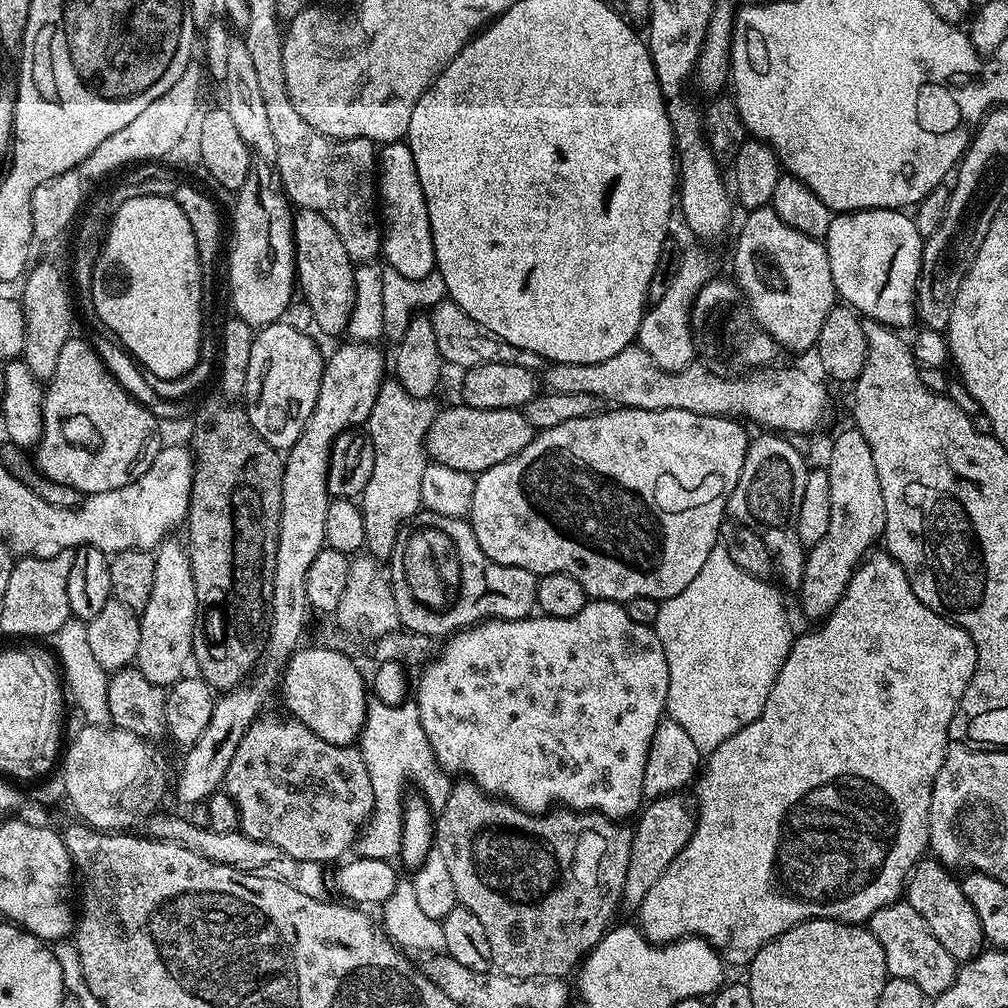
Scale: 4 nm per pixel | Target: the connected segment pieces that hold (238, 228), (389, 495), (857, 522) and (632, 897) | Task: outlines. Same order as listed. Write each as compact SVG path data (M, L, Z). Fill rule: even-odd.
M257 167L235 197L237 200L236 209L232 212L232 224L230 220L230 247L226 252L228 288L232 291L232 308L236 311L233 313L256 330L265 328L268 324L277 323L292 300L292 291L295 293L298 288L296 247L292 241L294 208L288 197L278 187L277 177L269 169L268 172L264 168Z
M388 378L378 390L374 410L370 410L366 434L374 446L374 474L370 474L370 482L366 482L363 492L358 497L358 503L362 514L362 526L366 526L364 548L381 562L391 557L401 528L422 508L422 474L430 462L424 450L424 439L438 411L437 405L434 406L432 403L431 399L414 399L410 394L406 394L406 390L402 390L396 379Z
M855 426L837 434L828 452L826 471L830 478L830 526L822 542L807 549L802 582L798 585L800 608L806 619L816 620L812 622L823 621L838 606L853 572L873 551L872 543L883 537L886 526L886 502L882 502L882 486L878 470L874 470L870 442Z
M673 794L661 796L647 803L637 817L632 831L630 846L630 866L626 866L626 886L622 897L623 911L635 913L640 903L650 894L650 886L666 874L670 862L688 845L695 828L695 813L691 805L682 798L683 795Z

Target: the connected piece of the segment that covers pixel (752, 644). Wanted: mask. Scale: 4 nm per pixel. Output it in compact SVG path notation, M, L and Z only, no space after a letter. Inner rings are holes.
M717 546L710 550L710 558L706 558L694 582L690 582L682 594L660 601L654 627L670 670L666 712L690 734L702 754L710 754L722 746L726 738L738 734L738 730L750 726L750 722L762 714L762 706L766 706L766 698L770 698L770 690L792 649L794 631L784 600L779 590L767 583L770 583L767 579L742 570L723 546Z

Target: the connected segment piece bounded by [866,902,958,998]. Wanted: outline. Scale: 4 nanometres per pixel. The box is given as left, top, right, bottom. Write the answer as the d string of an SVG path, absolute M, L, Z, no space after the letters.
M897 902L879 908L868 921L866 927L882 942L882 950L886 954L886 966L889 977L906 978L906 982L914 982L925 997L941 996L954 982L958 971L958 962L942 947L942 942L930 934L930 926L926 926L926 918L914 910L907 902Z

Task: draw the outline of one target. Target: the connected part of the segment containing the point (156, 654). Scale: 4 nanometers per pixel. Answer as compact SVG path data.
M169 538L155 549L154 590L150 602L139 613L142 639L138 641L138 654L134 664L150 682L162 689L176 684L189 671L193 659L192 644L198 631L196 606L196 579L192 576L192 560L188 549Z

